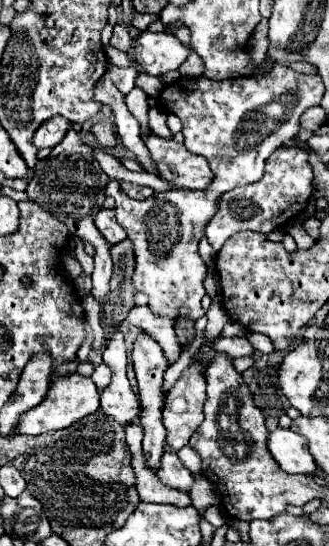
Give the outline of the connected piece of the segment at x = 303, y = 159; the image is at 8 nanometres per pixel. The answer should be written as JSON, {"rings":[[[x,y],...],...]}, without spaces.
{"rings":[[[285,145],[271,153],[265,165],[265,175],[251,185],[235,187],[223,195],[219,201],[219,211],[211,217],[205,227],[205,235],[215,251],[235,235],[237,231],[261,231],[269,233],[275,227],[283,227],[295,213],[305,209],[307,199],[313,195],[313,169],[309,163],[309,153],[297,145]]]}

